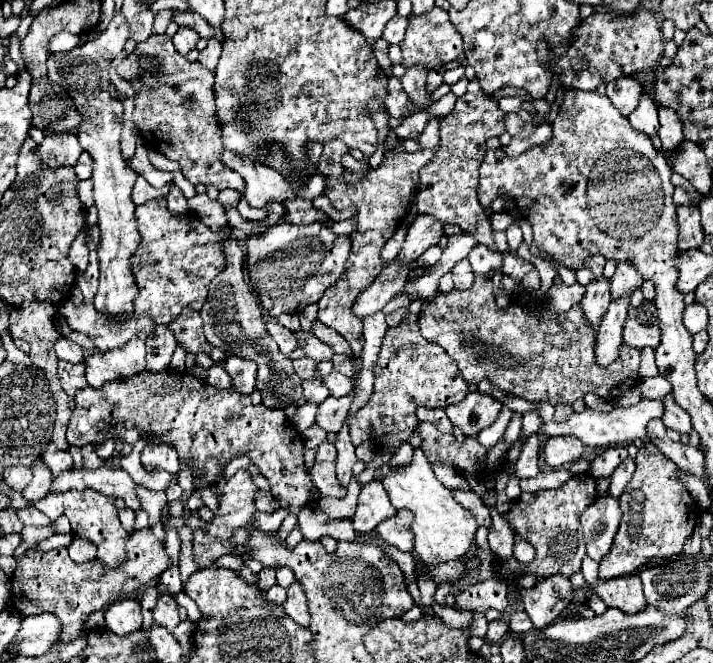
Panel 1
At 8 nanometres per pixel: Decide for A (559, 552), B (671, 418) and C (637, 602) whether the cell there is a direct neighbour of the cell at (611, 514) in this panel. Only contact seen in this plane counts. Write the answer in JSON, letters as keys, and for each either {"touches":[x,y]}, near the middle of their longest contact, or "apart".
{"A":{"touches":[581,525]},"B":"apart","C":{"touches":[592,558]}}

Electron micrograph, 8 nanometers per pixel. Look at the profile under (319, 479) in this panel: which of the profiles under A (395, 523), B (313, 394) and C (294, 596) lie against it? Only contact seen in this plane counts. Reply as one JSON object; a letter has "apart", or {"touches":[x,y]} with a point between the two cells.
{"A":"apart","B":"apart","C":"apart"}

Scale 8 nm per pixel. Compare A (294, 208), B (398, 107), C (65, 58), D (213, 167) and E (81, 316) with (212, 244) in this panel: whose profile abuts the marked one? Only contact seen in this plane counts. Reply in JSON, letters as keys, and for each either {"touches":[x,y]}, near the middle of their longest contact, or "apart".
{"A":"apart","B":"apart","C":{"touches":[135,283]},"D":"apart","E":{"touches":[147,314]}}

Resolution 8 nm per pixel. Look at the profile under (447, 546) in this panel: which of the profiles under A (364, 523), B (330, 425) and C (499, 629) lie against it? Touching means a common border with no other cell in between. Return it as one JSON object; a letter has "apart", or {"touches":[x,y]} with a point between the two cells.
{"A":{"touches":[387,494]},"B":"apart","C":"apart"}

